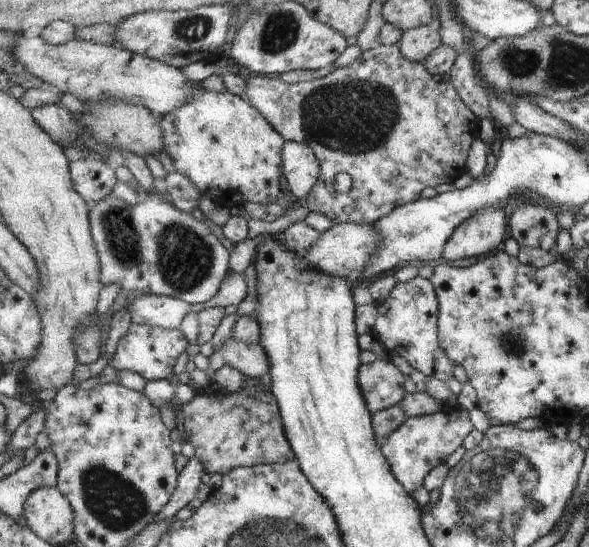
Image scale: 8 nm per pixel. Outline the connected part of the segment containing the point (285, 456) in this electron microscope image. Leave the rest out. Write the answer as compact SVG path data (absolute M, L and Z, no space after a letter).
M241 389L217 399L209 390L198 391L189 404L182 404L179 410L182 420L177 420L185 428L193 455L205 464L207 473L224 475L241 467L285 464L297 460L285 432L278 400L273 393L261 392L251 398Z

